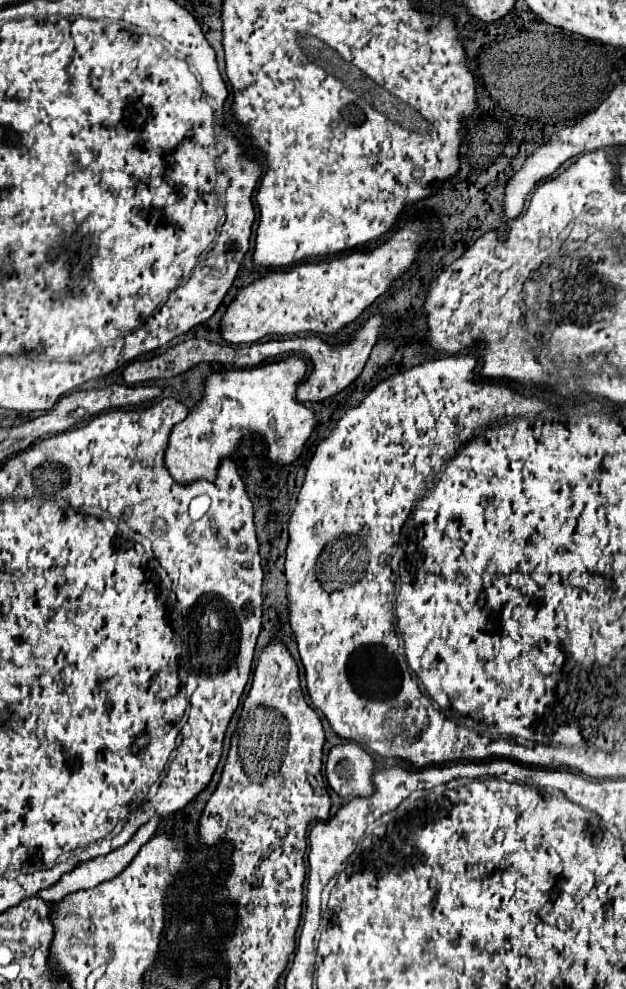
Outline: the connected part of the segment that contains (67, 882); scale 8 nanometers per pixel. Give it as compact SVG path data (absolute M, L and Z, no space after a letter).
M154 816L152 820L148 820L144 826L140 826L140 830L134 834L134 838L128 844L124 844L122 848L118 848L102 858L92 858L88 862L80 862L74 870L62 874L62 878L56 884L38 892L40 898L44 902L58 902L70 892L76 892L82 888L92 888L104 880L114 878L130 864L130 860L138 854L138 850L152 838L160 820L162 820L160 816Z

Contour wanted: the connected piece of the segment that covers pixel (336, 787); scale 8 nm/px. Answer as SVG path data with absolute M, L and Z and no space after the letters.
M342 742L330 748L324 770L330 788L346 800L372 792L370 776L374 772L374 760L356 742Z

